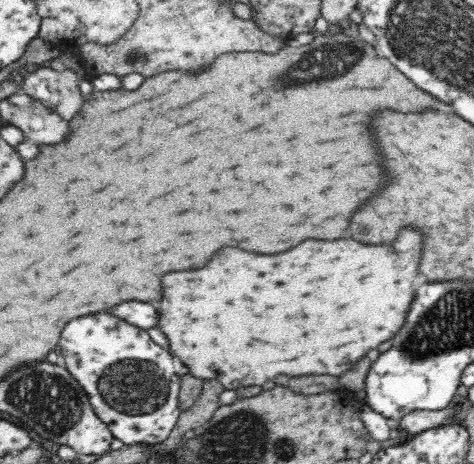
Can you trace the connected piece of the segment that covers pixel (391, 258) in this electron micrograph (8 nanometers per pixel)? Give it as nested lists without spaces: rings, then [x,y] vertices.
[[[402,230],[398,234],[398,240],[394,244],[386,246],[364,246],[358,244],[356,240],[304,240],[302,244],[294,246],[288,252],[282,254],[250,254],[240,248],[220,248],[212,260],[200,268],[200,270],[182,270],[182,272],[166,272],[162,276],[162,300],[158,304],[158,314],[160,314],[160,330],[166,334],[170,342],[170,352],[178,356],[188,368],[190,374],[203,381],[222,380],[226,390],[238,390],[244,386],[254,386],[254,384],[264,384],[266,380],[276,378],[278,374],[288,374],[288,376],[302,376],[302,374],[332,374],[332,376],[342,376],[346,370],[352,368],[364,354],[376,346],[380,346],[384,340],[392,338],[396,330],[402,326],[406,310],[414,298],[412,294],[412,280],[418,272],[418,260],[422,254],[422,236],[414,230]]]

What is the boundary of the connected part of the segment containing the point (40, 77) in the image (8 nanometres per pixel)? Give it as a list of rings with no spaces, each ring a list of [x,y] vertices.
[[[41,67],[26,74],[22,89],[46,109],[68,121],[80,112],[86,100],[78,87],[79,82],[77,74],[70,69],[56,71],[52,67]]]

